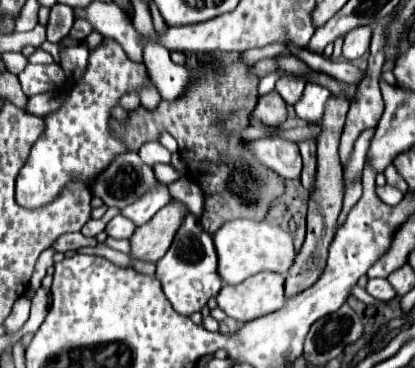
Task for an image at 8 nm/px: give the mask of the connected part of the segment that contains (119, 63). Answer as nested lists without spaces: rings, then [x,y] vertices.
[[[104,38],[100,46],[92,48],[82,78],[66,82],[62,106],[44,118],[46,128],[32,146],[30,158],[18,174],[16,202],[22,208],[36,210],[54,202],[74,180],[92,186],[116,156],[130,152],[110,128],[110,120],[114,120],[112,110],[120,106],[124,94],[140,92],[148,86],[152,86],[152,80],[146,64],[130,60],[116,40]]]

